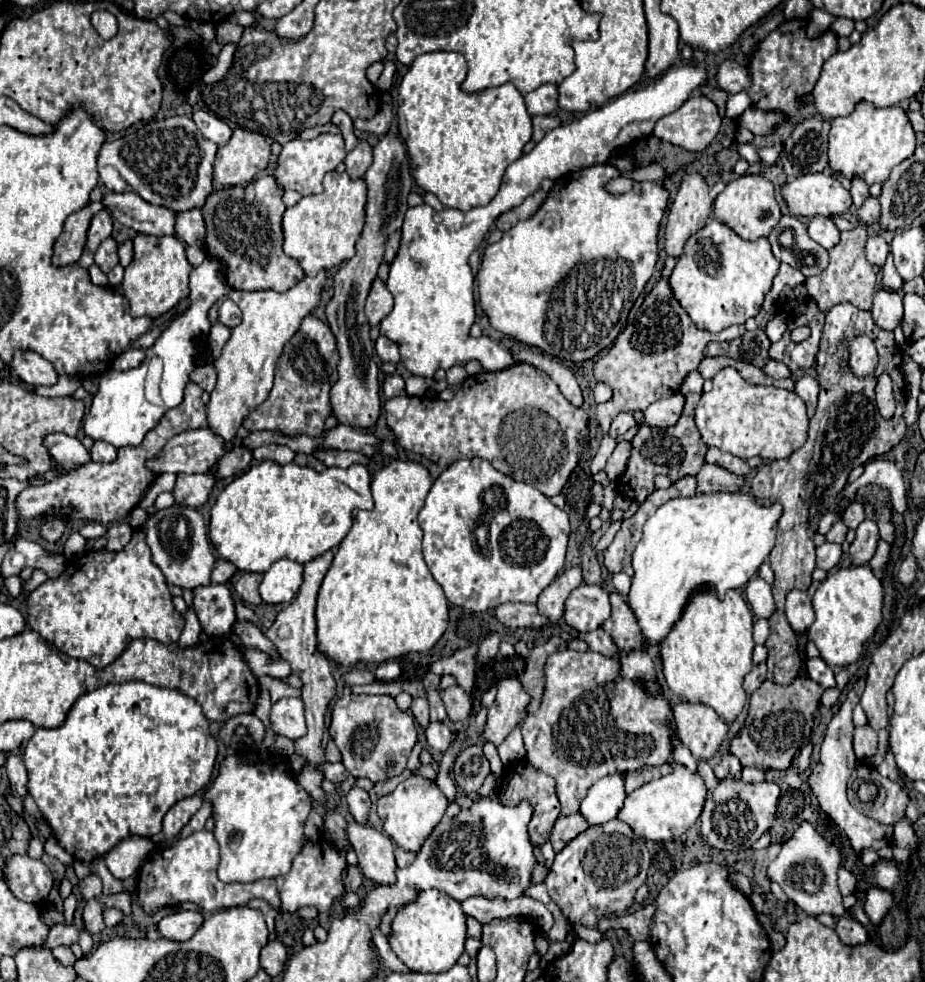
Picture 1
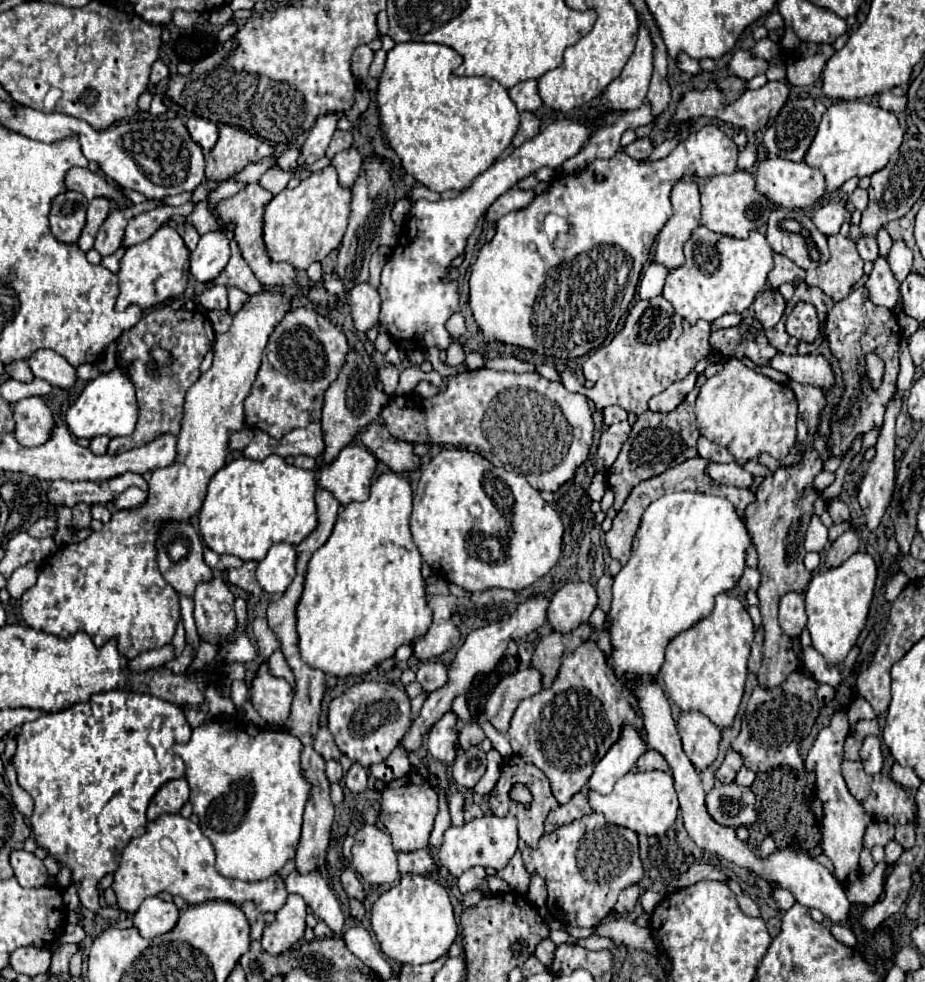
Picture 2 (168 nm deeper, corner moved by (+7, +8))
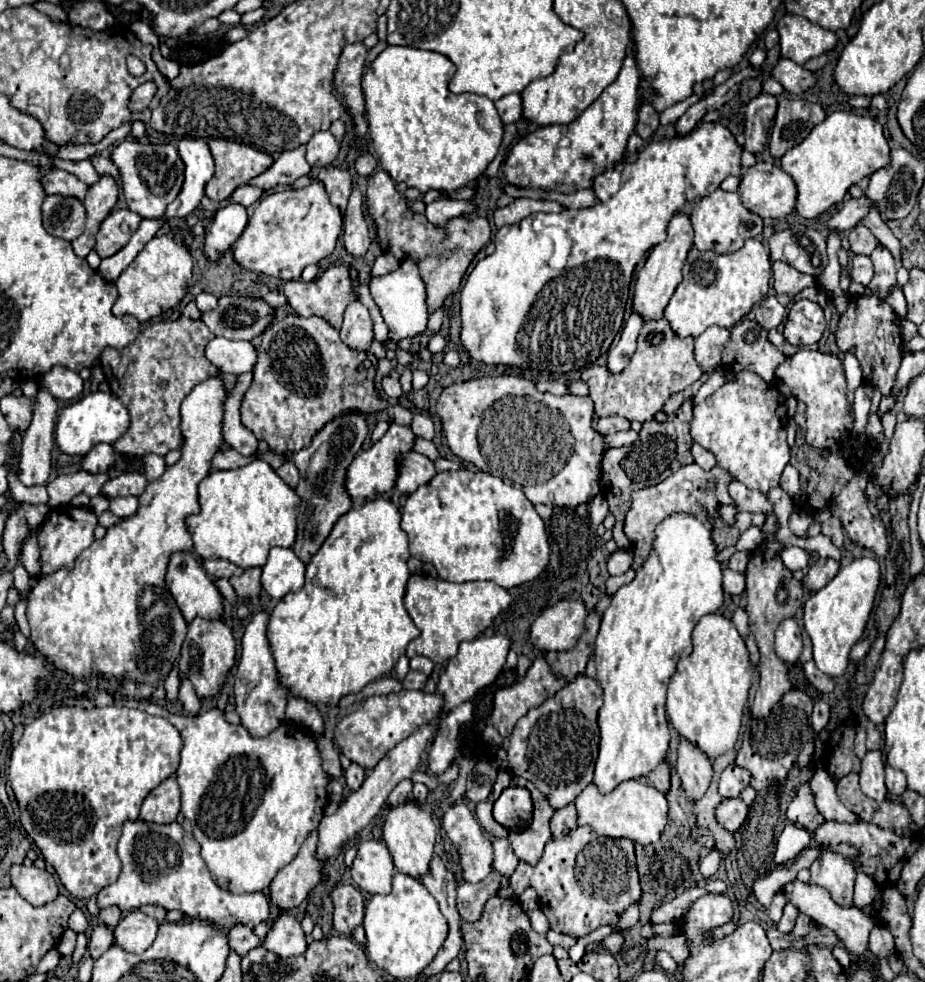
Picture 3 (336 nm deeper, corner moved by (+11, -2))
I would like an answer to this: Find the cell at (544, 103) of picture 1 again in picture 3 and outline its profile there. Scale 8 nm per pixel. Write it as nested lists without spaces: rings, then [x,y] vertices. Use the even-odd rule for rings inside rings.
[[[508,94],[508,96],[500,98],[500,100],[496,100],[496,110],[498,110],[504,124],[518,122],[522,118],[522,112],[524,112],[522,96],[520,94]]]

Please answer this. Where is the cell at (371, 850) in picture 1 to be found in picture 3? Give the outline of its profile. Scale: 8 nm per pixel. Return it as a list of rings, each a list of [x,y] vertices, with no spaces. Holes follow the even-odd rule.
[[[366,840],[358,846],[352,864],[352,880],[368,894],[388,894],[392,888],[394,864],[384,842]]]

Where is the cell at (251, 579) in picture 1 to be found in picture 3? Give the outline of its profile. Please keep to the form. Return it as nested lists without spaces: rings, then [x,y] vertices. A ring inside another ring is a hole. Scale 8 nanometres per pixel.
[[[248,568],[242,572],[242,576],[238,578],[230,578],[230,584],[232,588],[236,590],[236,594],[242,598],[242,600],[250,600],[254,596],[260,594],[262,586],[260,586],[260,568]]]

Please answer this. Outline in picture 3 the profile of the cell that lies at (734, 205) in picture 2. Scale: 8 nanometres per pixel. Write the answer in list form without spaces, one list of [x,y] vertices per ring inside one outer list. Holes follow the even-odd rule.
[[[718,188],[706,198],[700,198],[690,214],[692,226],[694,226],[694,246],[698,250],[712,250],[716,254],[726,254],[726,252],[736,252],[738,248],[744,246],[744,240],[756,238],[762,234],[764,222],[758,214],[750,212],[744,208],[742,198],[738,192],[726,192]]]

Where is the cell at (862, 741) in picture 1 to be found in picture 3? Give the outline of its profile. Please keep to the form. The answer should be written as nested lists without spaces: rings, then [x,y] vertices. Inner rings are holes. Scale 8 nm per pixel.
[[[870,750],[862,758],[860,788],[866,796],[874,800],[884,800],[888,796],[886,786],[884,786],[884,762],[882,762],[880,750]]]

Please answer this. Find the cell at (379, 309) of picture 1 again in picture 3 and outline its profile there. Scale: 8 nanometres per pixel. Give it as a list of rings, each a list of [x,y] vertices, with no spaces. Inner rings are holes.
[[[352,300],[348,304],[340,336],[354,350],[368,350],[370,348],[370,344],[374,340],[372,318],[370,318],[368,308],[360,300]]]

